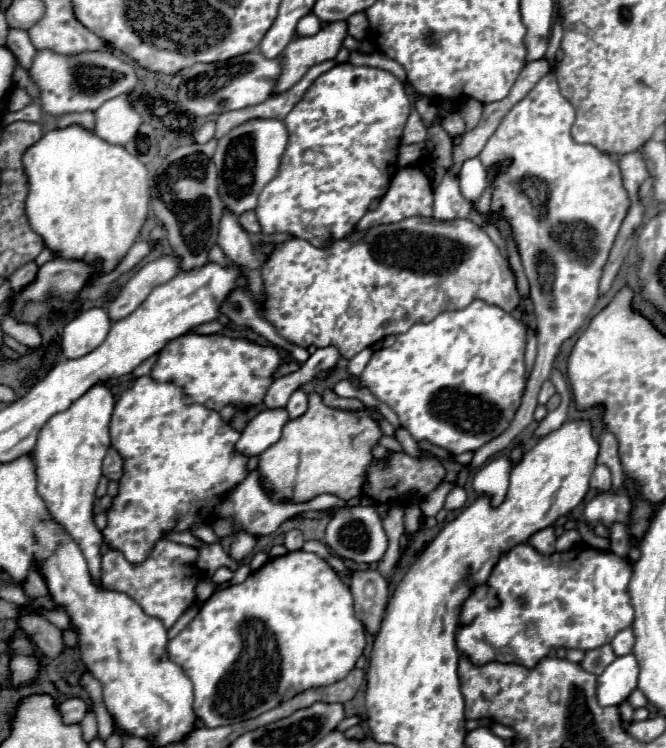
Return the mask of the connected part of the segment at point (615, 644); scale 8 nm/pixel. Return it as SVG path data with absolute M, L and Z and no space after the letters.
M624 628L622 632L618 632L612 640L612 648L616 652L616 656L624 656L624 654L630 654L632 648L634 648L634 630L632 628Z

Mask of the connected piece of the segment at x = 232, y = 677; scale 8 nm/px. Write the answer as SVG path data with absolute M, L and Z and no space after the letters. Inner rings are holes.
M296 550L296 552L288 552L284 556L278 556L278 558L270 558L260 570L252 572L242 584L228 586L228 588L224 588L220 592L214 592L206 600L206 604L200 608L198 616L174 640L168 642L168 656L192 680L192 686L194 686L194 712L196 712L196 716L202 720L202 724L206 728L218 728L218 726L224 726L224 724L238 724L238 722L256 718L256 716L264 714L266 710L274 708L276 704L280 704L282 700L290 700L294 694L298 694L302 690L324 686L324 684L334 684L336 680L342 680L354 668L356 660L362 656L364 646L366 646L366 632L364 632L362 622L356 618L354 604L352 604L352 594L350 594L348 584L338 576L338 572L334 572L314 552Z

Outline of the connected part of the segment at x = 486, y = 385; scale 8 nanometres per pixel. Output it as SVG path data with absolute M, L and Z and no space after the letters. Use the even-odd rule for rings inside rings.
M474 300L464 310L442 312L432 322L416 322L388 348L376 350L360 374L360 386L388 404L414 440L428 440L452 454L474 452L500 436L512 422L526 386L526 328L498 306Z

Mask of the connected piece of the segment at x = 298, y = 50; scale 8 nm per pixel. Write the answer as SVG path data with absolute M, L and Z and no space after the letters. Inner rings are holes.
M344 20L322 26L322 30L314 36L296 36L282 52L282 74L274 92L278 94L292 88L314 64L334 60L346 36L348 22Z

